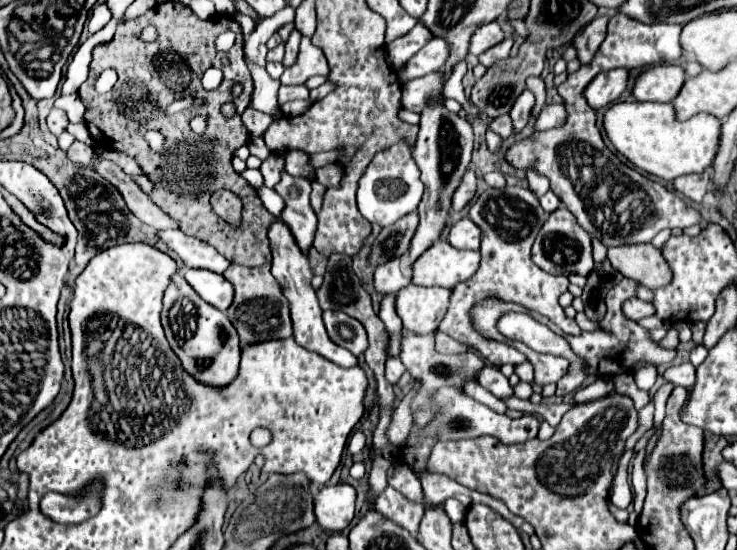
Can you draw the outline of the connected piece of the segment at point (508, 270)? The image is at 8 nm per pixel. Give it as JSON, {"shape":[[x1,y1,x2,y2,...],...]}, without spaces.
{"shape":[[503,187,503,189,485,189,479,193,469,209,469,217,479,225,481,233,481,265,479,273,471,277,471,281,465,281,463,285,457,285,451,295,451,305,441,321,439,329,443,333,451,335,453,339,465,343,467,347,475,349,481,357,488,363,495,366,504,364,519,365,525,361,525,355,521,354,514,347,507,343,497,341,485,341,485,337,479,337,479,333,471,327,469,319,469,307,473,307,477,301,495,295,503,301,513,301,519,303,527,309,533,309,545,317,549,317,557,327,561,327,569,335,579,335,581,329,575,323,575,319,569,319,561,305,559,305,559,295,567,291,569,279,567,277,553,277,545,271,541,271,533,261,531,261,531,245,541,229,541,225,547,219,547,213,541,209,537,197,525,189,525,187]]}

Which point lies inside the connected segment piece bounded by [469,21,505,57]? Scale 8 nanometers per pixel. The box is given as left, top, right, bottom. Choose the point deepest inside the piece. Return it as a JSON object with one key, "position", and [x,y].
{"position":[488,35]}

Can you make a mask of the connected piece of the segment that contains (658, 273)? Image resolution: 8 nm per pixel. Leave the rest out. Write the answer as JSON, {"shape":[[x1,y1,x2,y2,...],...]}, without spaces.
{"shape":[[623,245,611,247,607,259,619,273,639,281,641,285,653,289,667,287,671,283,671,267,653,245]]}

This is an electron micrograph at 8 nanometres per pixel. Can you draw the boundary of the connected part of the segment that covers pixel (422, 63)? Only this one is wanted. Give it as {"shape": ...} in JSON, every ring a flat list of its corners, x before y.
{"shape":[[433,37,415,57,411,57,405,69,399,73,399,83,405,83,415,77,423,77,435,69,443,69,449,59,451,47,443,37]]}

